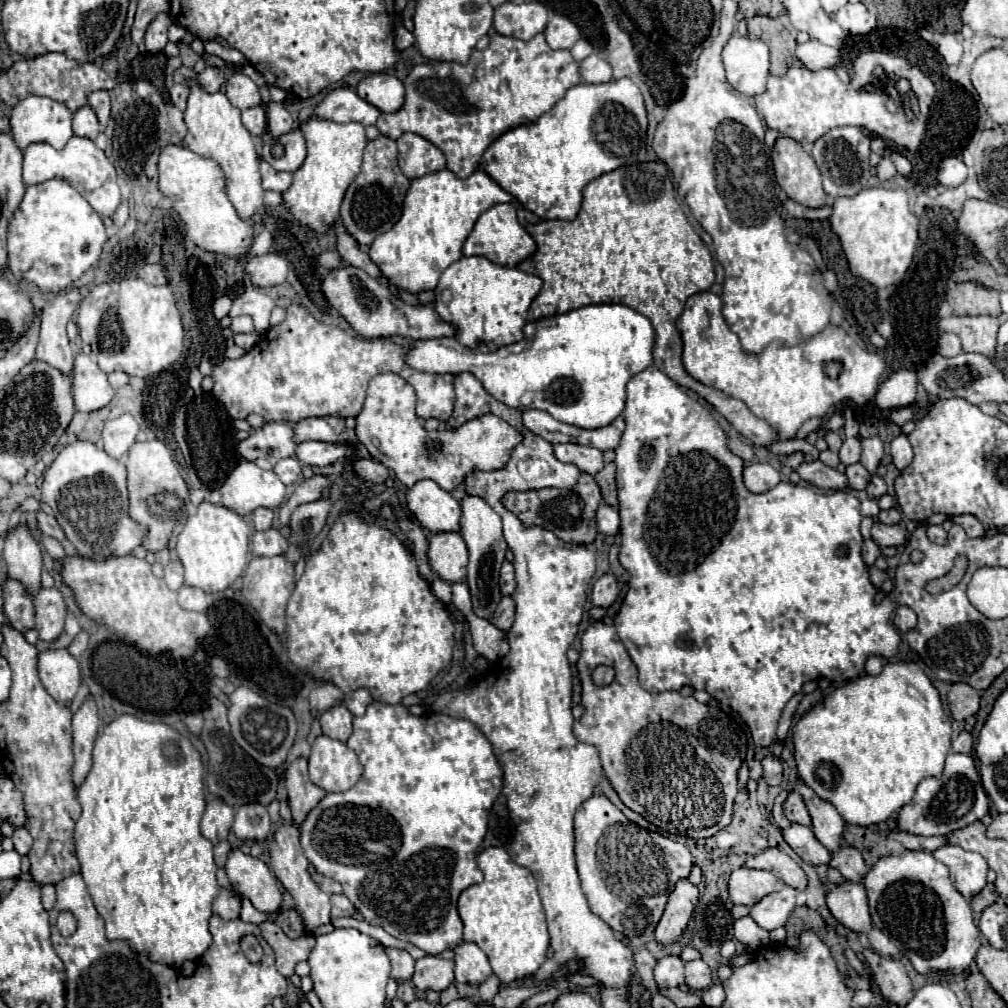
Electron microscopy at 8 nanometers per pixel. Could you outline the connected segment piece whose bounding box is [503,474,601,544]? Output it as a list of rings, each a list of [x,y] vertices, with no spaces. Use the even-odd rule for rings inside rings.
[[[581,474],[575,488],[559,490],[559,488],[543,488],[543,490],[529,490],[529,492],[509,492],[503,498],[503,504],[515,512],[523,524],[527,526],[543,526],[555,532],[563,542],[571,544],[591,544],[597,536],[597,522],[595,512],[601,504],[601,490],[593,476]]]

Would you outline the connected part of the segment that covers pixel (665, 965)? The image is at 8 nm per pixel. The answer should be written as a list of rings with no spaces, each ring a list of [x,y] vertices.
[[[665,956],[665,958],[657,960],[653,974],[655,974],[655,982],[659,986],[665,986],[665,988],[681,986],[685,980],[683,962],[679,956]]]

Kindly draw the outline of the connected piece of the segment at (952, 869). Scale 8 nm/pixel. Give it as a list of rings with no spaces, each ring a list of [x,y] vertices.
[[[945,844],[937,848],[933,856],[949,868],[951,882],[965,896],[965,900],[971,900],[985,888],[989,868],[981,854],[967,852],[961,846]]]

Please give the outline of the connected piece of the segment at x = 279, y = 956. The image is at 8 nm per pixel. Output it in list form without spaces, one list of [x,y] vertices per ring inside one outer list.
[[[261,922],[259,930],[265,938],[265,942],[273,948],[275,952],[275,960],[277,960],[277,970],[283,976],[293,976],[293,968],[297,962],[307,960],[311,948],[315,946],[315,936],[313,934],[305,934],[303,938],[289,938],[285,936],[285,932],[275,924],[275,922]]]

